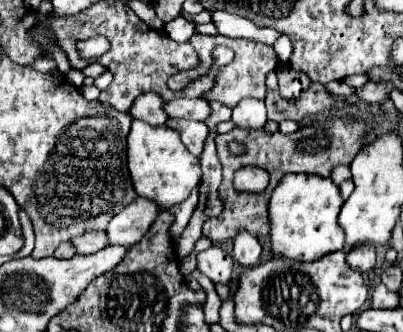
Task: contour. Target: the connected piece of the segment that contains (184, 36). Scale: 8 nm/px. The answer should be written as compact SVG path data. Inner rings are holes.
M177 16L171 22L167 22L163 30L165 30L165 34L171 40L175 40L175 42L187 42L195 34L195 26L197 24L191 22L191 20L187 20L185 16Z

